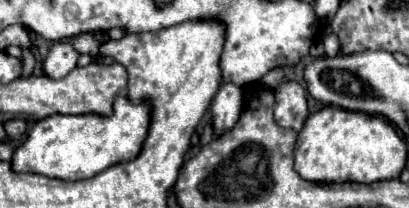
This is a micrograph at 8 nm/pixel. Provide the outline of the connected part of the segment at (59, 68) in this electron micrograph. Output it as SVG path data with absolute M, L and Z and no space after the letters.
M58 42L50 48L46 60L44 60L44 72L50 78L62 78L66 76L72 68L76 68L76 60L78 60L78 52L74 50L74 46L70 42Z

